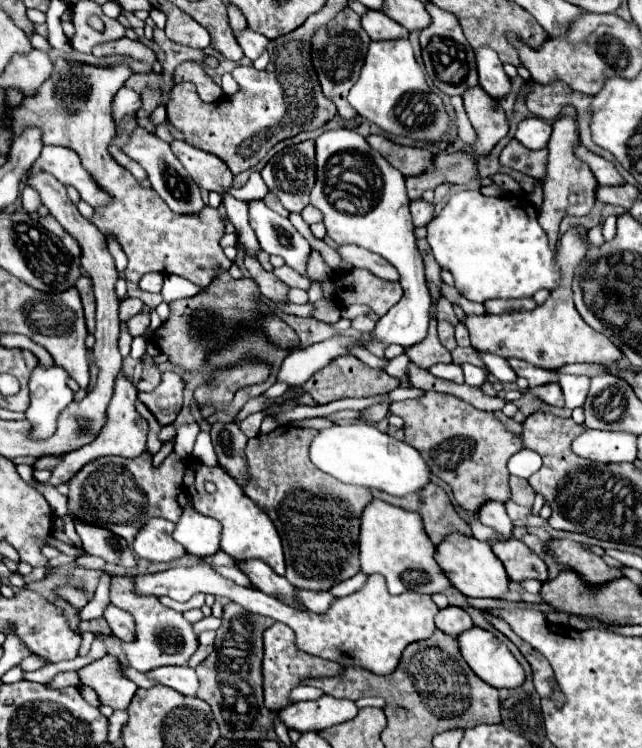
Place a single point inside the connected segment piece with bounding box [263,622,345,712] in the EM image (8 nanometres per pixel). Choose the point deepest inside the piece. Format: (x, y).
(284, 667)

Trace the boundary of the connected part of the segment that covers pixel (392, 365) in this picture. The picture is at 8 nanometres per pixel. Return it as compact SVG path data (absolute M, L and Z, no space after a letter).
M405 354L389 360L389 364L385 366L385 372L393 378L397 378L401 382L403 388L411 388L411 382L409 382L409 374L407 374L407 366L409 366L409 358L405 358Z

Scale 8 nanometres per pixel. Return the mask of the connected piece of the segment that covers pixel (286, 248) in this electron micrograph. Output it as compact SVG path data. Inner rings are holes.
M253 200L249 202L249 222L267 254L281 256L289 268L301 276L307 276L311 246L287 218L281 218L277 212L269 210L263 200Z

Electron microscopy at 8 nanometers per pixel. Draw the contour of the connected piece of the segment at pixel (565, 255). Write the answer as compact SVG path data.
M575 228L567 230L561 236L561 244L557 248L557 262L563 274L559 288L551 292L545 304L537 306L531 312L507 312L499 316L491 316L491 314L467 316L465 326L469 328L473 348L503 358L515 356L545 370L561 368L565 364L575 364L575 362L613 364L617 360L623 360L619 348L615 348L615 344L611 344L607 336L601 336L591 326L587 326L579 316L579 312L575 310L571 282L575 276L575 268L583 262L583 256L587 256L587 242L579 236L579 230Z

